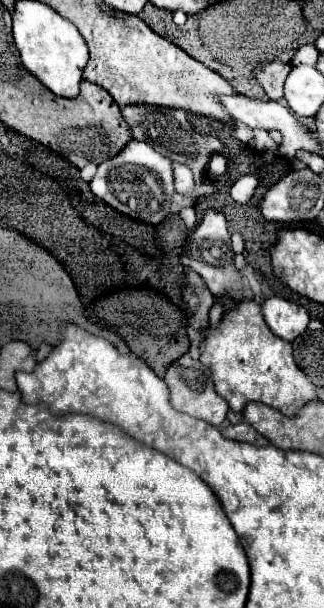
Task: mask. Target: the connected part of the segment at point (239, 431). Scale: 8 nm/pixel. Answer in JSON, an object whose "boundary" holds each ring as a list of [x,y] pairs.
{"boundary":[[[239,423],[239,425],[229,425],[223,429],[223,435],[227,439],[233,439],[233,441],[245,441],[245,443],[253,443],[253,445],[267,445],[269,441],[257,433],[249,423]]]}

